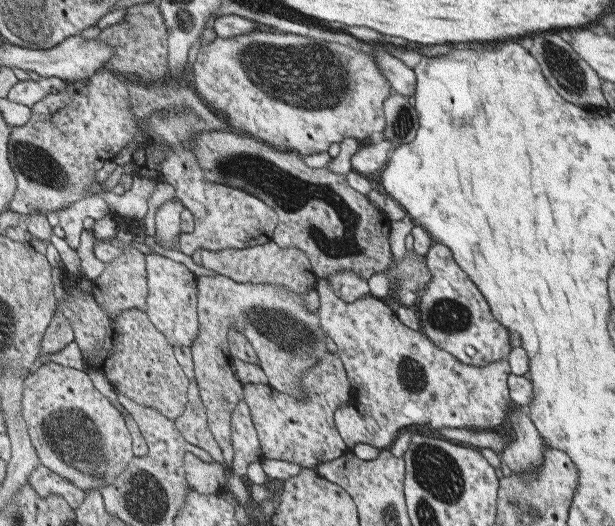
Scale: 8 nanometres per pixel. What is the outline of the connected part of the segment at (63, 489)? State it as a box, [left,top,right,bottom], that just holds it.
[30,464,86,510]

